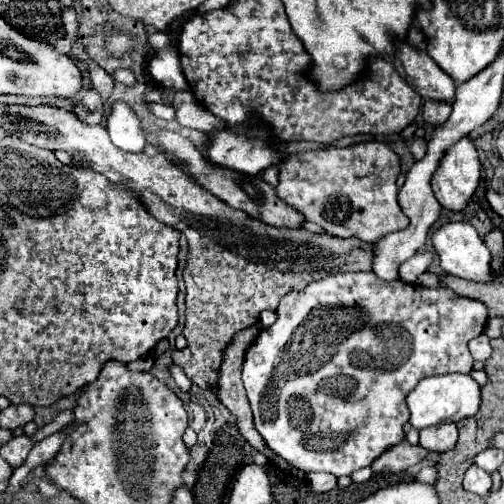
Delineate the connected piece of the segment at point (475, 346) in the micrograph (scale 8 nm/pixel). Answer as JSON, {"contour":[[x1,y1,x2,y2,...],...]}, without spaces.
{"contour":[[480,334,478,338,470,340,468,348,470,348,470,354,472,354,472,358,474,358,474,360,482,360,482,362,486,362,486,360,490,358,490,354,492,354,490,340,488,340,488,336,486,336,486,334]]}

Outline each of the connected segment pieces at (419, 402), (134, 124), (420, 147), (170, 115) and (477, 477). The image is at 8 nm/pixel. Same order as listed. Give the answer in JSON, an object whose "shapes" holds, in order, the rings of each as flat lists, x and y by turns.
{"shapes":[[[446,374,422,378,418,386,406,396,410,410,410,424,416,430,436,426,442,422,458,422,460,418,474,416,480,408,480,386,468,374]],[[116,100,106,118,106,130,114,146,126,152,142,152,144,150,144,132,140,126,140,118,136,112,122,100]],[[410,138,408,148,416,160,422,160,426,154,426,140,424,138]],[[148,104,148,110,164,120,174,120,174,108,166,106,166,104]],[[470,466,466,470,466,476,464,476,464,488,468,492,474,492,474,494,480,494,480,496,486,496,492,488,492,478,488,472,484,472,482,468,478,466]]]}

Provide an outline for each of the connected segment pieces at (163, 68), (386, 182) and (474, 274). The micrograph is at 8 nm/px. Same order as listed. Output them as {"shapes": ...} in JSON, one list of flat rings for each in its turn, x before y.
{"shapes":[[[156,30,148,34,148,46,152,48,152,56,148,62,148,72,152,80,168,90,184,90,186,78,180,68,180,58,170,38,164,30]],[[362,142,346,148,330,146,302,154,288,154,278,168,278,196,298,208,306,220,320,224,332,236,376,242,380,236,408,226,408,218,396,200,400,162,388,144]],[[448,222,442,224,434,236,432,236,432,244,434,250,440,258,440,268,456,278,466,278,472,282,490,282,492,274,490,274,490,252,484,246,482,238,478,236,476,228,470,222]]]}

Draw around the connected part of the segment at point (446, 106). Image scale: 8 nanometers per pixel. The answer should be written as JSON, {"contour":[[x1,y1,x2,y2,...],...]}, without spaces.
{"contour":[[426,100,422,112,424,112,422,114,424,122,438,126,438,124,448,120,448,116,452,112,452,104,450,102,440,102,440,100]]}

